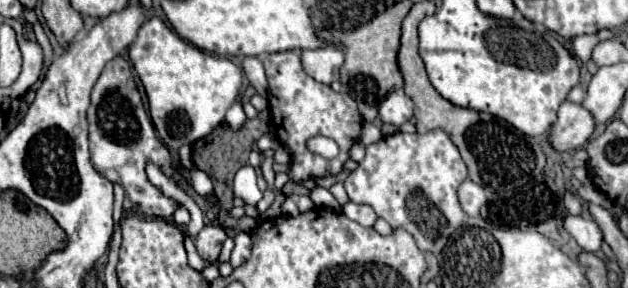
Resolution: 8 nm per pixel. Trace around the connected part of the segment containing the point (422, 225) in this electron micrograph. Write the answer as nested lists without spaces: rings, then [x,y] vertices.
[[[433,129],[425,135],[399,131],[399,133],[379,139],[377,143],[371,143],[367,147],[365,159],[345,179],[345,191],[353,203],[363,203],[363,205],[373,207],[373,211],[379,217],[383,217],[393,229],[409,231],[415,237],[417,247],[421,251],[429,251],[429,253],[437,255],[443,251],[443,247],[447,245],[453,231],[459,229],[465,221],[465,213],[457,199],[457,189],[465,179],[467,179],[467,167],[459,155],[457,147],[453,145],[453,141],[449,139],[449,135],[443,129]]]

